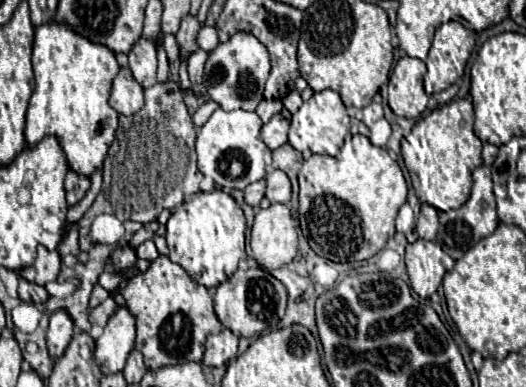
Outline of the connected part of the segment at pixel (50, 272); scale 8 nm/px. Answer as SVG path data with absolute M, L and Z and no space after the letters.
M38 246L38 254L32 266L26 266L20 270L20 276L26 278L28 282L44 286L46 282L56 280L60 272L60 256L56 250L46 250L44 246Z

